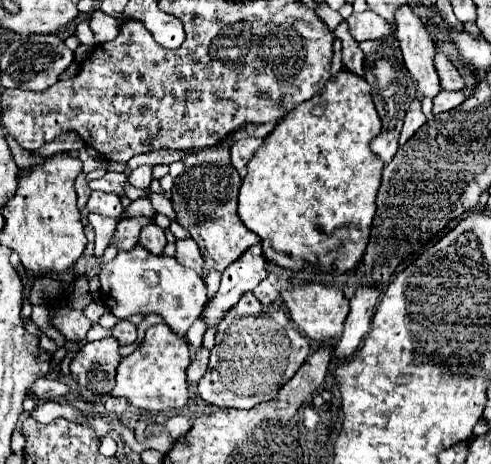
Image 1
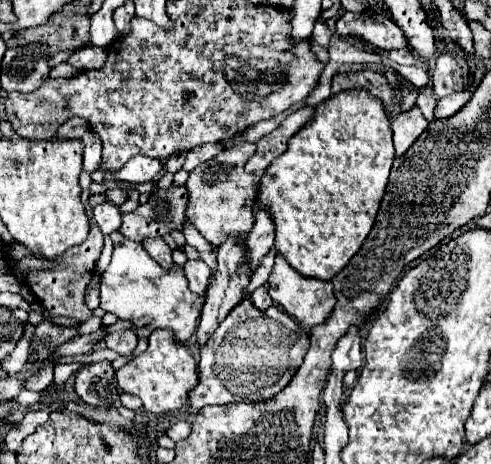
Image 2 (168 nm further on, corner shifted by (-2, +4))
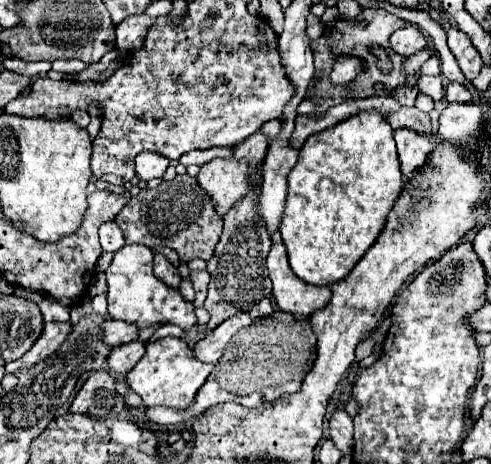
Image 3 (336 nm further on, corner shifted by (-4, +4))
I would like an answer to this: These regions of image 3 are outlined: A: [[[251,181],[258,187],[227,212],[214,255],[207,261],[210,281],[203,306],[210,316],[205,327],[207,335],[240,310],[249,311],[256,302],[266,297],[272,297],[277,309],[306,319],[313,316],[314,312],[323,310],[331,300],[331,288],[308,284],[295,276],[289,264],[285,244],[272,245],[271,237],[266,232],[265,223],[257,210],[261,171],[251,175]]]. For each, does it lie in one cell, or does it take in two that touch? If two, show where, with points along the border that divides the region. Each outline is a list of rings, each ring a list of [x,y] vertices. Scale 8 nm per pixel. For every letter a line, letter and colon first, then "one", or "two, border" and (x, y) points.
A: two, border (272, 245), (265, 257), (271, 296)

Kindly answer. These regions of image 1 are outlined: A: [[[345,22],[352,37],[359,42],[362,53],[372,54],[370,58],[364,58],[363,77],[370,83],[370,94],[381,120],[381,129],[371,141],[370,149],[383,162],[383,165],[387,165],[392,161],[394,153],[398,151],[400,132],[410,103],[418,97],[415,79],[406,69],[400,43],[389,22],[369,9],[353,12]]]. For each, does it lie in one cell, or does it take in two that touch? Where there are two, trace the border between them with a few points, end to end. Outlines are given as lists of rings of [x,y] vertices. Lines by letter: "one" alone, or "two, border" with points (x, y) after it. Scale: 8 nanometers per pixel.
A: two, border (393, 31), (387, 38), (363, 39), (359, 43)

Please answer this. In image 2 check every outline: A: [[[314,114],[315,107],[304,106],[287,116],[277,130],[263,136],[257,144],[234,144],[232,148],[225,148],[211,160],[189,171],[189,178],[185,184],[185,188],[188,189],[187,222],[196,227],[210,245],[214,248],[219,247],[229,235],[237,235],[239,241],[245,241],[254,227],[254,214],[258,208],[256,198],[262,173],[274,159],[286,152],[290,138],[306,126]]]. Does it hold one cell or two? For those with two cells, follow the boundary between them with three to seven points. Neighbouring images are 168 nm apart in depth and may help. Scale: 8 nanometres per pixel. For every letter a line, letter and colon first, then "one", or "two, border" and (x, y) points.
A: two, border (256, 144), (255, 151), (243, 167), (246, 171), (259, 172), (261, 174)

